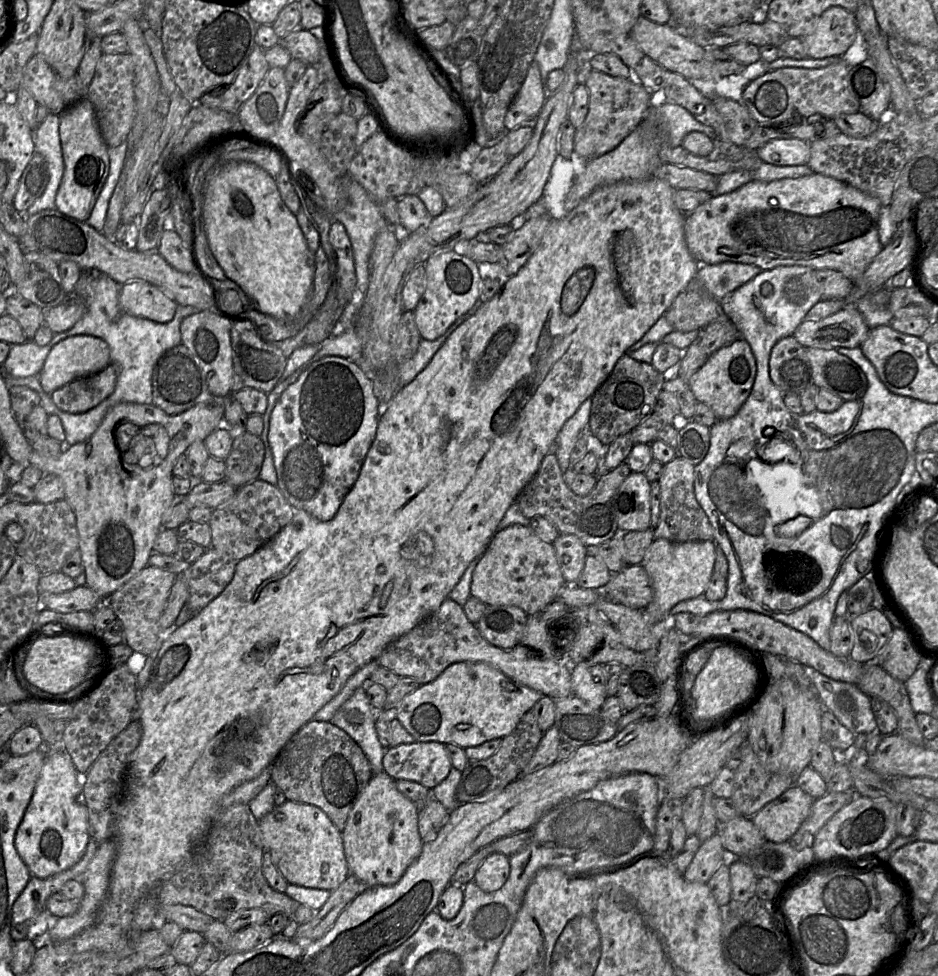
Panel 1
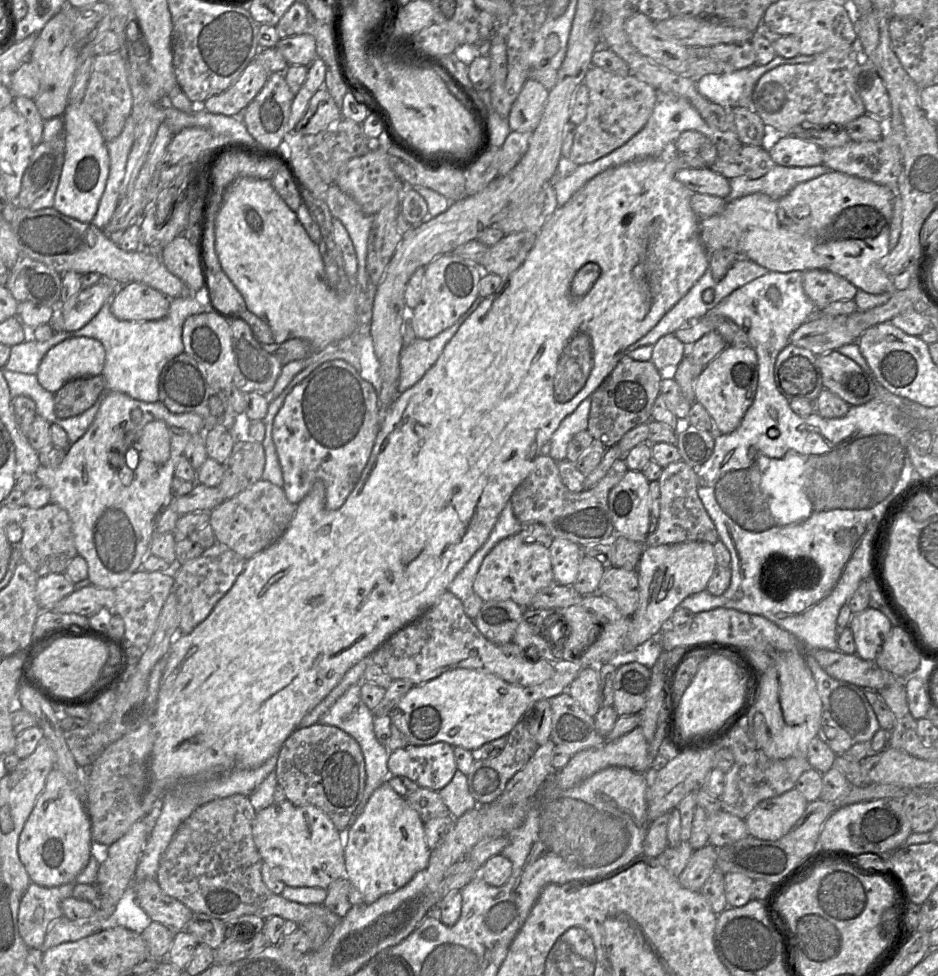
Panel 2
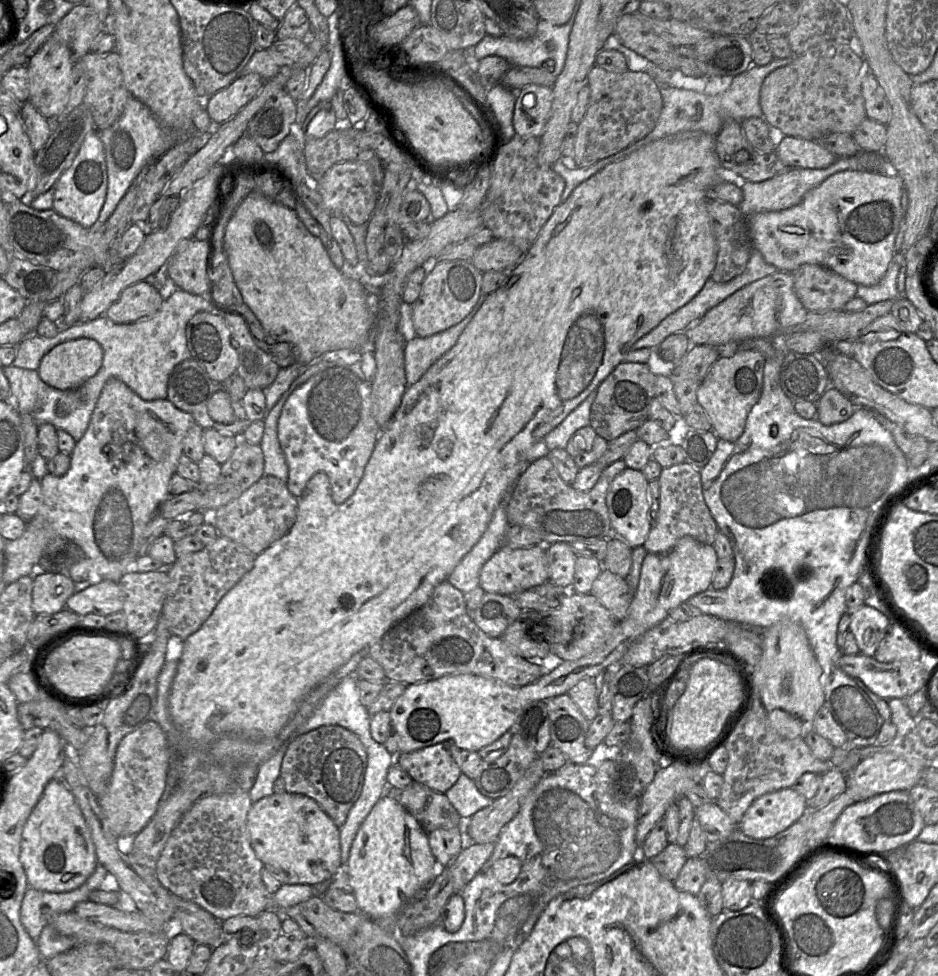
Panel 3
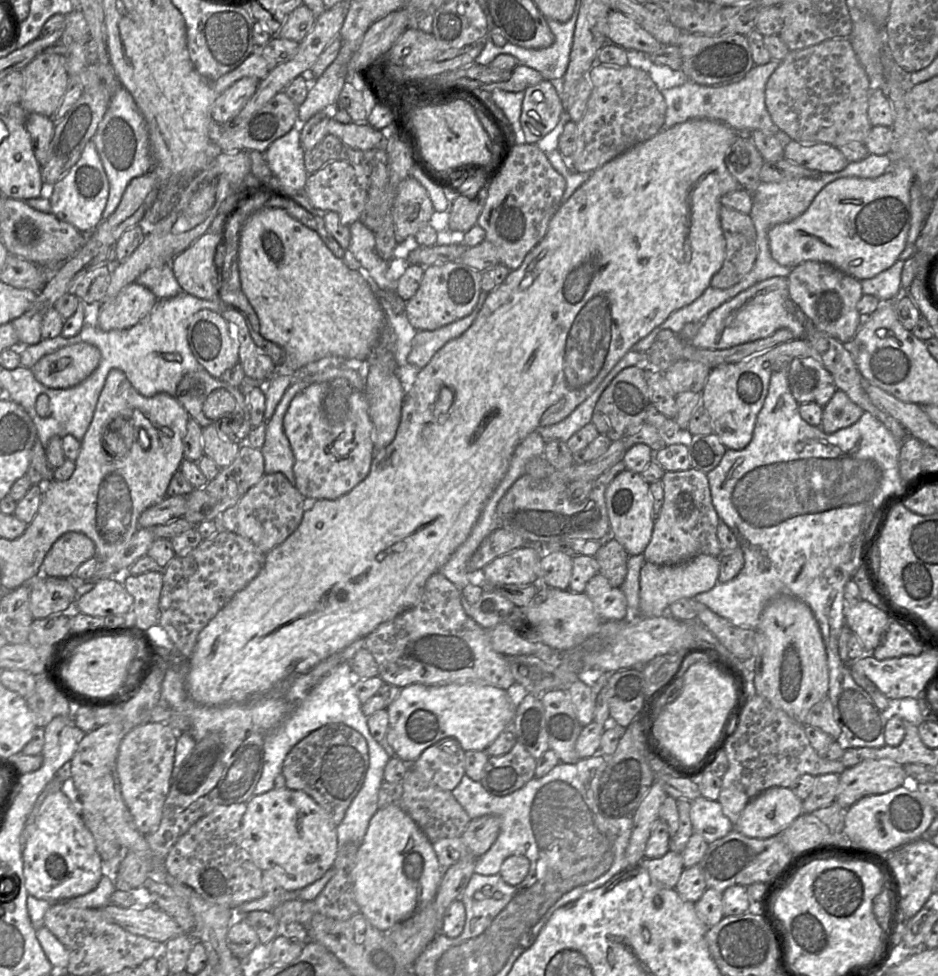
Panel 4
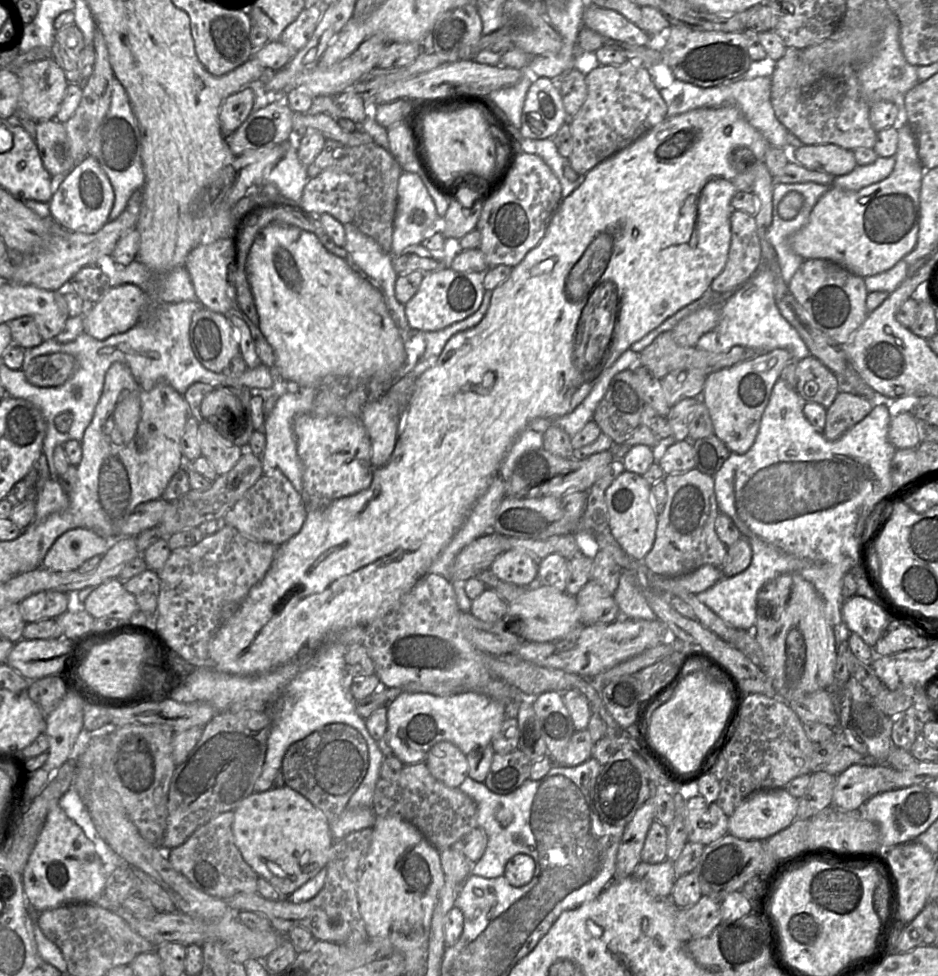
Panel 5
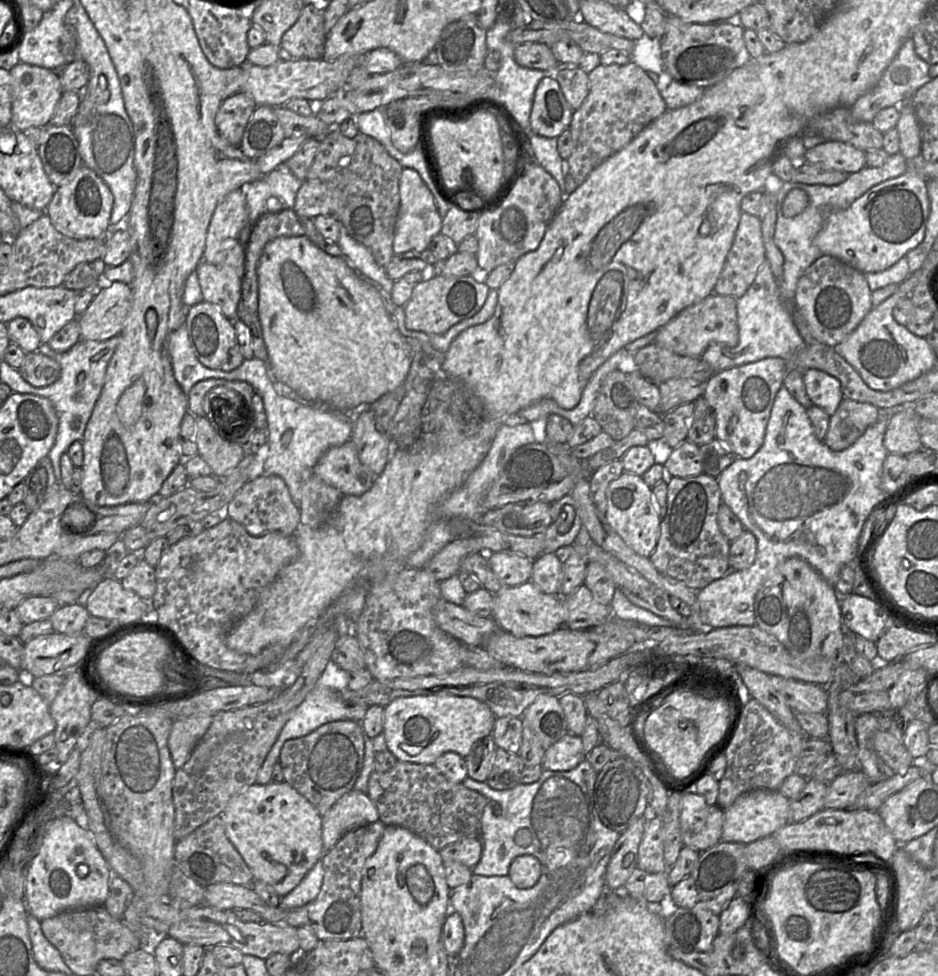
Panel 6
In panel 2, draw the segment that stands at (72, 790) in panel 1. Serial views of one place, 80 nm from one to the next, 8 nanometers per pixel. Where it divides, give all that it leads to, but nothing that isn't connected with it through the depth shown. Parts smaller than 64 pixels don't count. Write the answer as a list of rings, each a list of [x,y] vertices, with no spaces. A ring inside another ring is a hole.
[[[55,767],[48,774],[44,790],[38,797],[20,834],[18,842],[20,860],[28,872],[31,882],[44,887],[56,887],[74,881],[83,871],[91,857],[91,846],[91,821],[85,805],[71,782]]]

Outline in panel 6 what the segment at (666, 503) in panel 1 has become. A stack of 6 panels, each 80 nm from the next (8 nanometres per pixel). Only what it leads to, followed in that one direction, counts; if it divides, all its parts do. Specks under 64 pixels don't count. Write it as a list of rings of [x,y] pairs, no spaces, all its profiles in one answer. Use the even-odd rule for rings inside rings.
[[[702,473],[697,476],[672,477],[667,484],[667,512],[661,519],[660,536],[649,556],[661,572],[701,590],[729,572],[730,541],[721,532],[717,513],[722,503],[717,478]]]

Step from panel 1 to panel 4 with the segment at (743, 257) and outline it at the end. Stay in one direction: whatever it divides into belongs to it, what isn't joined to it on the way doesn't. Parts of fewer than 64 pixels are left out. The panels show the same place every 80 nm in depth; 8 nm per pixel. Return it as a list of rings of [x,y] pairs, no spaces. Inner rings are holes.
[[[893,160],[892,167],[877,178],[843,177],[830,182],[803,214],[769,230],[769,248],[773,259],[790,268],[806,261],[825,263],[859,281],[877,276],[890,268],[906,247],[911,225],[910,189],[913,183],[913,172],[902,160]]]

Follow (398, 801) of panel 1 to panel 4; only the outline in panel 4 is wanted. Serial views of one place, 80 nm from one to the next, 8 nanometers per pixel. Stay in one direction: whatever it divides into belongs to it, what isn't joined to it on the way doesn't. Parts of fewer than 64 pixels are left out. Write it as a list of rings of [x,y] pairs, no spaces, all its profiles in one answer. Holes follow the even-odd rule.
[[[389,805],[372,817],[358,849],[353,868],[353,886],[360,910],[380,931],[407,920],[437,894],[443,869],[431,841],[400,807]]]

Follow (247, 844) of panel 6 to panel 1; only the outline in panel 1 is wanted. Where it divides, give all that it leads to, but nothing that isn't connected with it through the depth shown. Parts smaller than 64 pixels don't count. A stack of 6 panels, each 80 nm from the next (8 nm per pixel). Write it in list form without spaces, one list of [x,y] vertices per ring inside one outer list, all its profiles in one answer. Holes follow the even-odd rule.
[[[286,800],[262,817],[258,824],[264,851],[271,853],[271,859],[289,884],[333,891],[349,876],[350,869],[344,854],[342,833],[319,807]]]

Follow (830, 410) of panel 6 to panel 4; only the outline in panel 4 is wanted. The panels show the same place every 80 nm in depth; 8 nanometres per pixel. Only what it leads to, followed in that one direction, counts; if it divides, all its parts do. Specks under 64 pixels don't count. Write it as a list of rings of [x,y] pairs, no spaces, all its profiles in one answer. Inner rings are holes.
[[[812,356],[792,359],[787,380],[799,404],[815,403],[824,407],[837,390],[831,374]]]

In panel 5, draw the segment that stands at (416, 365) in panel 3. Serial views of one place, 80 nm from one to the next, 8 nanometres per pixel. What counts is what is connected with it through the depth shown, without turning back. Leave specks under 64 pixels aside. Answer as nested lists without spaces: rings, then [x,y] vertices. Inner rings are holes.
[[[485,290],[483,301],[475,313],[459,322],[453,323],[444,329],[433,332],[425,332],[424,339],[426,342],[426,348],[422,356],[422,361],[433,362],[441,354],[447,341],[453,335],[476,326],[486,314],[489,308],[491,296],[492,291]]]

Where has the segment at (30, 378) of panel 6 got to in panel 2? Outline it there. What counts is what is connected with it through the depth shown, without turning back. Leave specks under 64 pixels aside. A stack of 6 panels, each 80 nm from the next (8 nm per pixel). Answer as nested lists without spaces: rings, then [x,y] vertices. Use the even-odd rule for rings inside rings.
[[[72,337],[46,353],[36,376],[45,390],[55,394],[71,380],[102,374],[105,358],[105,349],[100,341]]]

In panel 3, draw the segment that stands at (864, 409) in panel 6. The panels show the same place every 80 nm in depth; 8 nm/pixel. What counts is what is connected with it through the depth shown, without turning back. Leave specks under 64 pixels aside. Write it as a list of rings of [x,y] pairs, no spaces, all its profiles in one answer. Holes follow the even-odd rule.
[[[829,387],[817,404],[817,420],[825,426],[842,423],[856,411],[856,407],[834,387]]]

